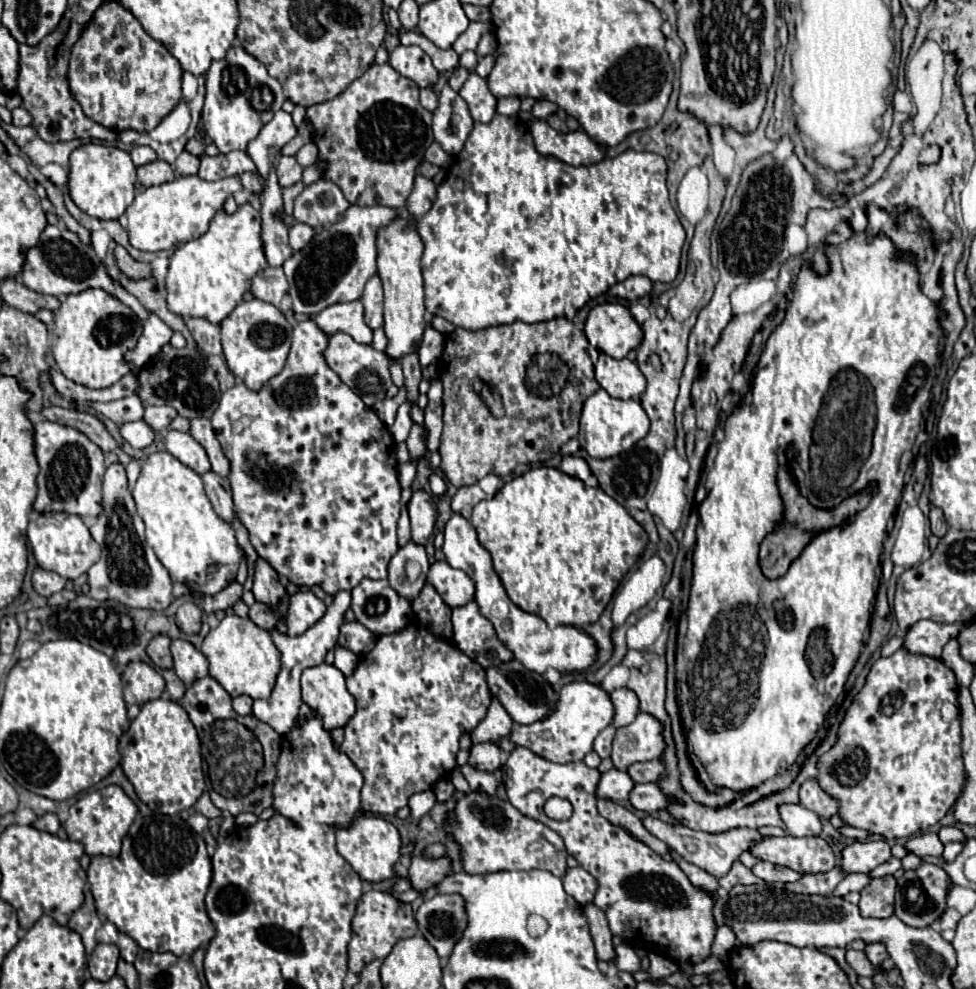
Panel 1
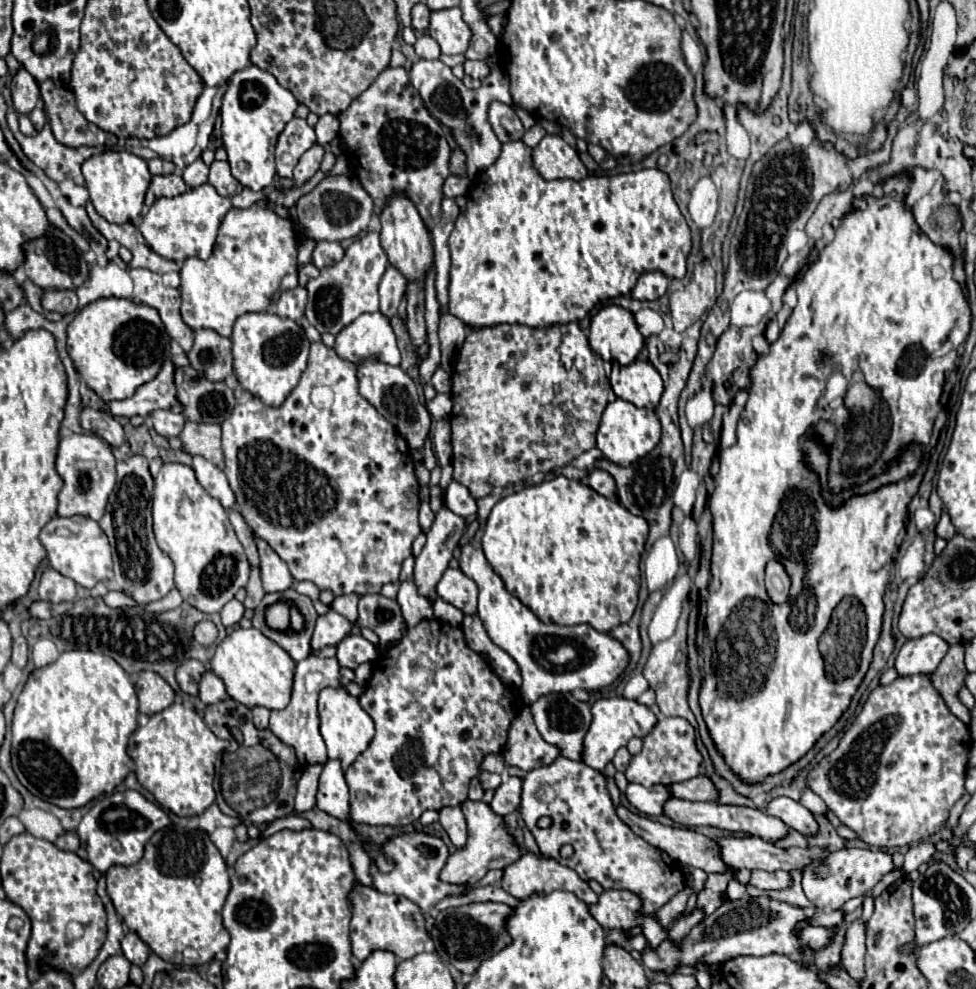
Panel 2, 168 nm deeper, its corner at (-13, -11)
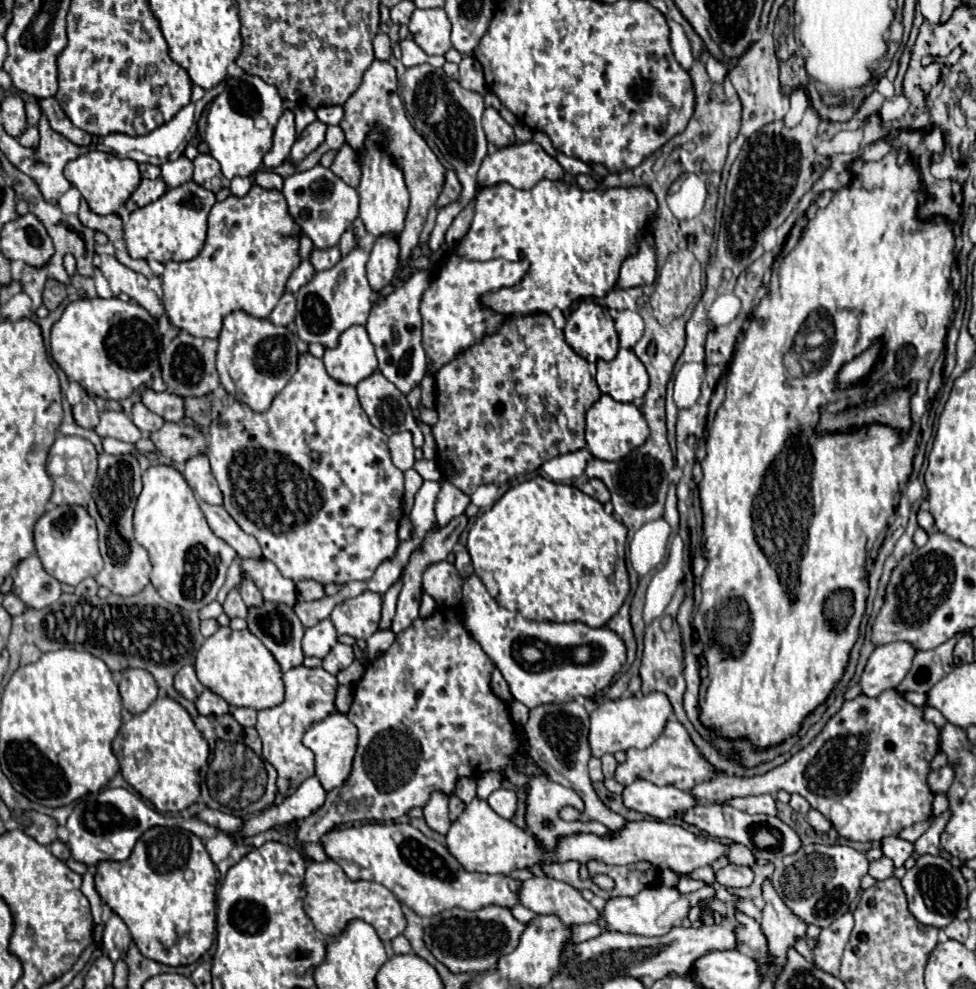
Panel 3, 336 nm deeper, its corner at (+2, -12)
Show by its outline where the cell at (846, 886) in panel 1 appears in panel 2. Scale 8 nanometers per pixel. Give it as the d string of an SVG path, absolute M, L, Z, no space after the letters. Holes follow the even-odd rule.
M815 910L811 916L813 924L819 926L835 926L837 922L841 922L845 916L845 910L831 910L831 912L823 912L823 910Z

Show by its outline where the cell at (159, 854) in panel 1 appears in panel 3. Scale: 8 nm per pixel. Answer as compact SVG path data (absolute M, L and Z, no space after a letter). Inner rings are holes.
M152 827L138 839L128 859L98 863L94 879L102 901L124 919L134 943L148 959L172 967L190 965L212 947L216 935L216 865L194 833L180 827ZM186 871L192 871L192 879L186 879Z

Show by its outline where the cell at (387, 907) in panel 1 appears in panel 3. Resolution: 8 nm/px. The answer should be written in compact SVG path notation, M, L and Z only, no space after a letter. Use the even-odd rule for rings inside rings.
M330 859L320 863L310 861L302 879L302 887L306 891L304 911L314 923L314 927L324 935L342 933L350 919L362 919L370 923L378 931L382 941L394 939L406 927L404 913L400 909L398 899L392 895L392 891L380 887L380 883L356 883L354 879L348 879L348 875L340 871L340 865L332 863Z

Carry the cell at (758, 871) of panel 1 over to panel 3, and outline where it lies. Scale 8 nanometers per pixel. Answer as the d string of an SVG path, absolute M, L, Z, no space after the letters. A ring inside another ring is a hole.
M730 863L724 869L718 869L714 875L716 875L716 881L724 887L748 887L754 879L754 873L750 871L750 867L736 867L734 863Z

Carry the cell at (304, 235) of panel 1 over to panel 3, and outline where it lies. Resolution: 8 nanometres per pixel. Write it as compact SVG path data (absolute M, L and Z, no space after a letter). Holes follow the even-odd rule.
M330 247L330 249L314 249L310 255L310 263L314 265L316 271L324 271L324 269L332 269L338 261L340 261L340 249L338 247Z

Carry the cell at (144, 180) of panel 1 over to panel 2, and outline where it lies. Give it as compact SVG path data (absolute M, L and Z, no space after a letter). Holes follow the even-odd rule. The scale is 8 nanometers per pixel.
M167 174L167 176L153 176L151 186L147 190L147 206L151 206L159 198L173 198L187 190L183 178L179 174Z

